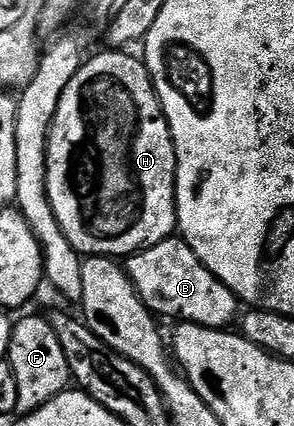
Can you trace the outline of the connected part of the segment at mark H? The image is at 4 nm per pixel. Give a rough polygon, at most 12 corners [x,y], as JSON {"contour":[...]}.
{"contour":[[138,55],[73,74],[47,189],[84,257],[176,235],[177,158]]}

